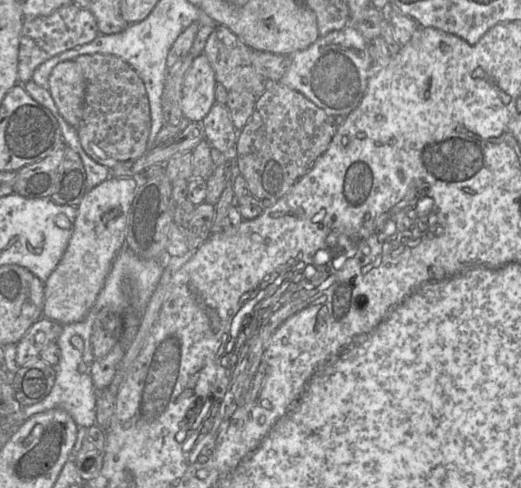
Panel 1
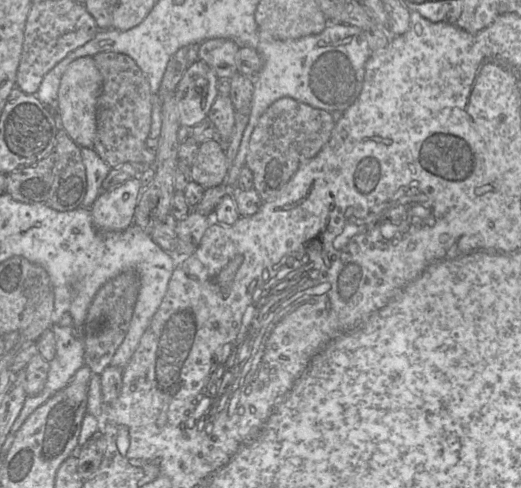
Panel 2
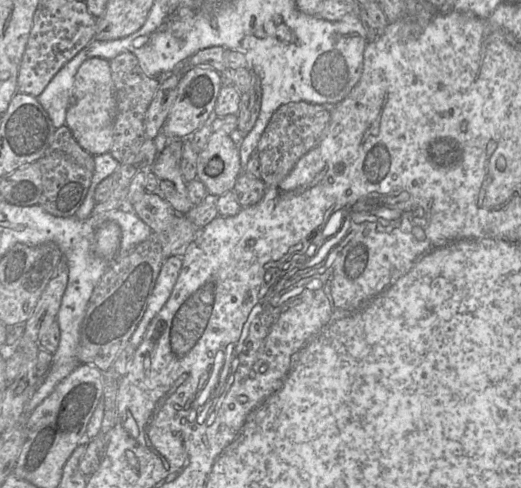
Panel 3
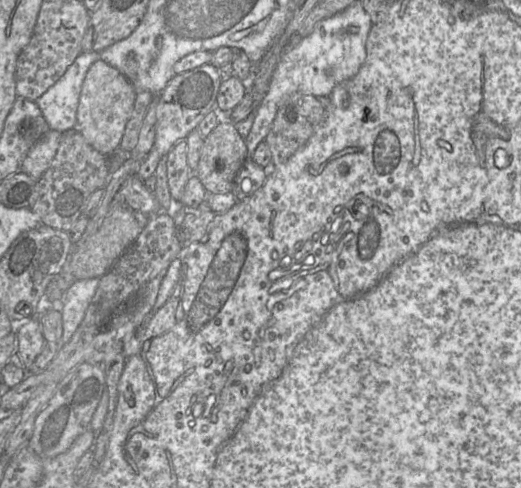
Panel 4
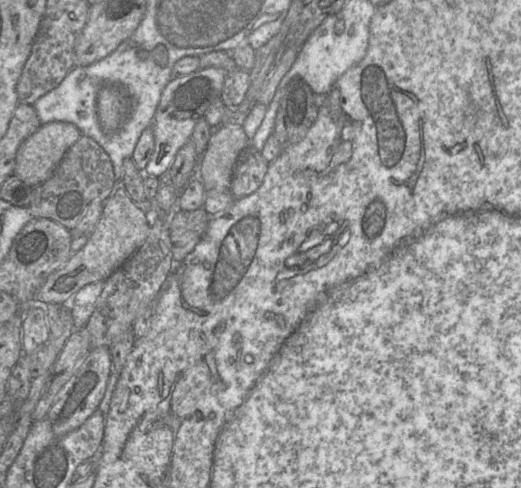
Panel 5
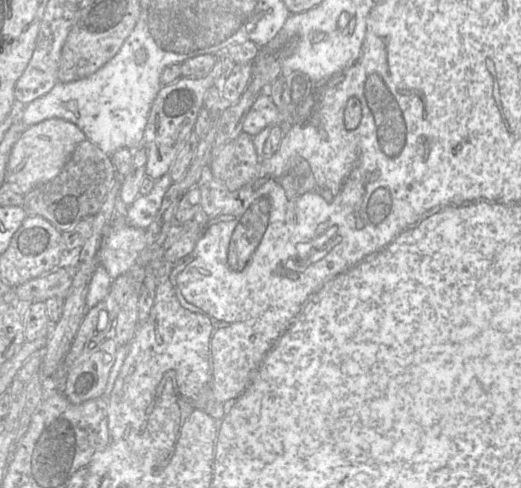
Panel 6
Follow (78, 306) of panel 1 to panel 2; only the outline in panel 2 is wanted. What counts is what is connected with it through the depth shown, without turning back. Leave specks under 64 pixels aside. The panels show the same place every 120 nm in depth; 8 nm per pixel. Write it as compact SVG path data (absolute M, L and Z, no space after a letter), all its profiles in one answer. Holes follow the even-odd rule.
M138 177L127 180L110 191L103 191L90 208L94 225L102 231L124 231L133 224L134 211L142 186Z

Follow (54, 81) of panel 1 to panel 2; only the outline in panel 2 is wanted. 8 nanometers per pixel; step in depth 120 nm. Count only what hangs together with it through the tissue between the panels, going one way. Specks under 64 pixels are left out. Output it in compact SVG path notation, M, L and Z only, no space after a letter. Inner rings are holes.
M85 56L75 59L63 73L58 89L58 113L63 129L79 146L93 149L97 129L97 100L102 87L102 75L93 57Z

